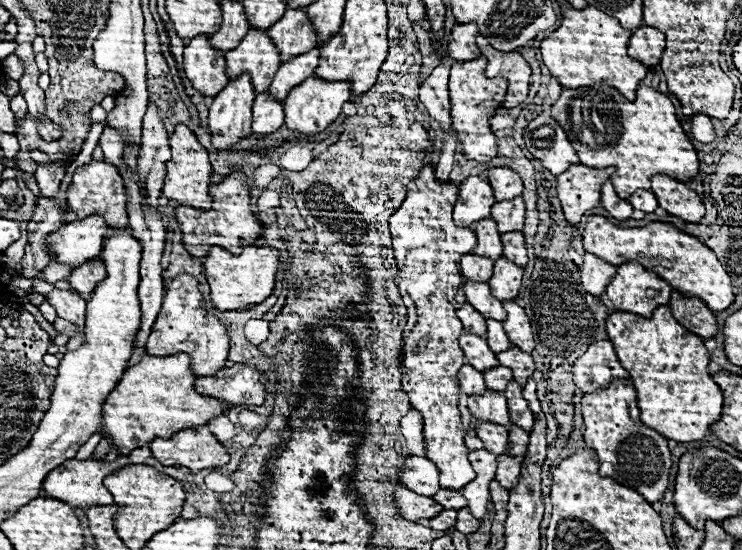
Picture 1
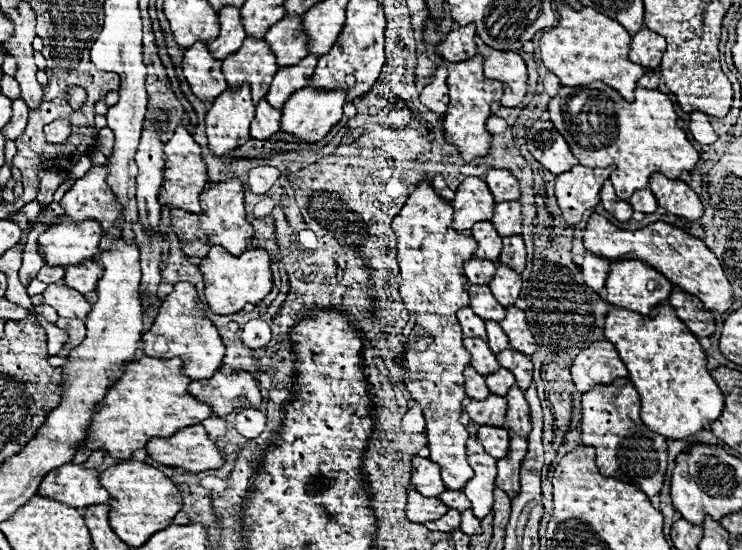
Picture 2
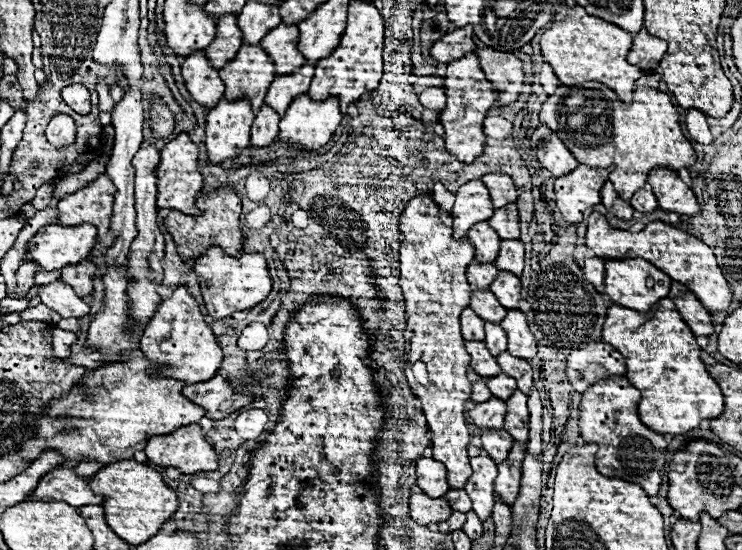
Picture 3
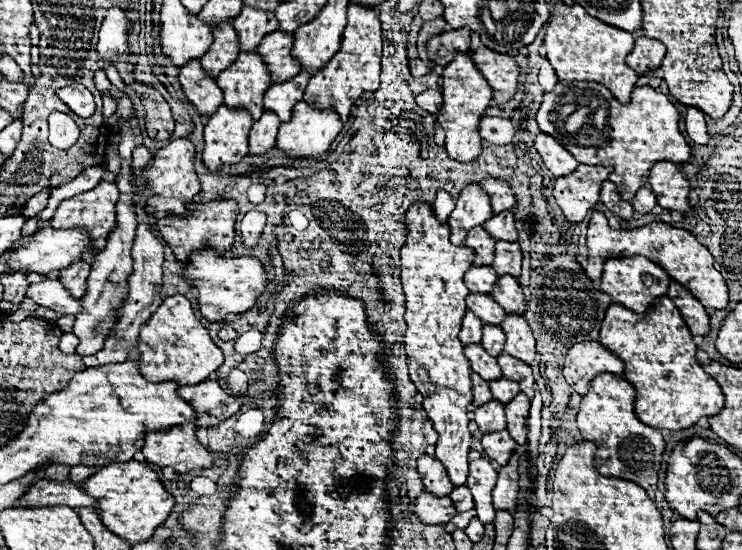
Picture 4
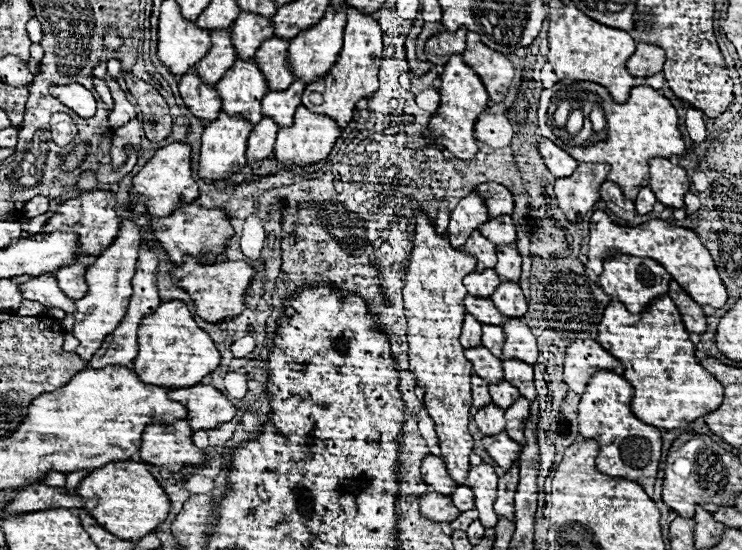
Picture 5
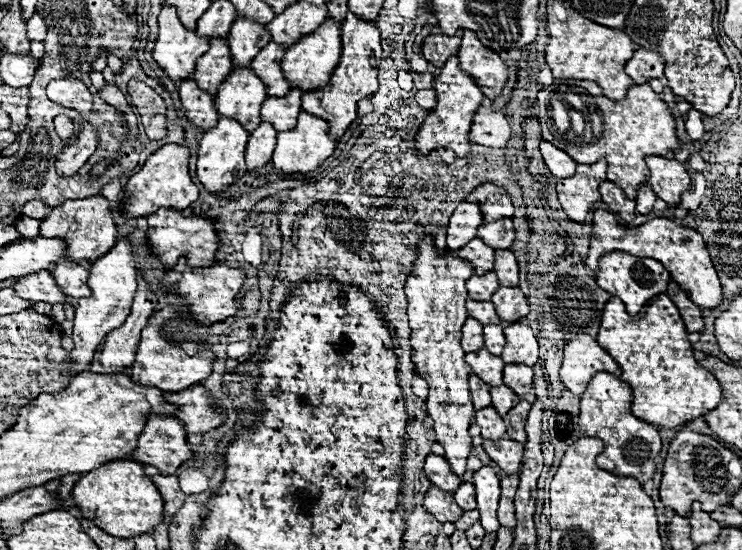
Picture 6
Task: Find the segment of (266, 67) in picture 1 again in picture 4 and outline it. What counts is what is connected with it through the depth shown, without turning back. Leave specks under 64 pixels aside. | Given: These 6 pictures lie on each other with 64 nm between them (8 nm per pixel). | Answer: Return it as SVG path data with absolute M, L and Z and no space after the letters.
M240 52L238 60L220 76L216 84L224 92L224 104L228 108L244 108L256 120L262 112L262 96L264 88L268 88L270 74L260 54L256 52Z

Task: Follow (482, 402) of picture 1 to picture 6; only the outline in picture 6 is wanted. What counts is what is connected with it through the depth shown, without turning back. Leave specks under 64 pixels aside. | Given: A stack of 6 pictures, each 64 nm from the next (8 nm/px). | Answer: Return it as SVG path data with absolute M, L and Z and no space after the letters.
M492 406L476 410L474 418L476 418L476 424L482 430L484 440L504 440L504 436L506 436L504 420L496 414L496 410Z

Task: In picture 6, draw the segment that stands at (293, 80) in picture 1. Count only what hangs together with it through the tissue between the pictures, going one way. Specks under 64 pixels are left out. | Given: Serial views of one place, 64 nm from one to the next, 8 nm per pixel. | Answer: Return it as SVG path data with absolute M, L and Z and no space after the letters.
M294 88L284 98L266 98L260 110L260 118L268 120L278 132L294 128L296 116L300 114L300 96L302 92Z

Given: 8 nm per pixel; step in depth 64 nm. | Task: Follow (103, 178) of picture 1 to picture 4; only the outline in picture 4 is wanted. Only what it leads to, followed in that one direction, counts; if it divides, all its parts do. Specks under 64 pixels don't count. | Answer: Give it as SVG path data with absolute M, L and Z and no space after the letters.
M100 182L94 190L88 190L88 192L82 192L82 194L76 194L68 200L62 200L54 218L50 220L50 226L52 228L88 228L88 234L90 234L90 248L92 250L102 250L106 246L106 240L108 236L112 234L112 228L116 226L116 202L118 202L118 188L116 184L112 182Z

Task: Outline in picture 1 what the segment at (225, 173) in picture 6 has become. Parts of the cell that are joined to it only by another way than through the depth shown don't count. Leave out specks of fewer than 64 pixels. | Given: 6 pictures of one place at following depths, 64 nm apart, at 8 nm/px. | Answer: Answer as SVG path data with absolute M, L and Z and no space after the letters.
M248 74L230 80L228 86L214 96L208 112L212 148L232 148L252 134L252 100L254 92Z

